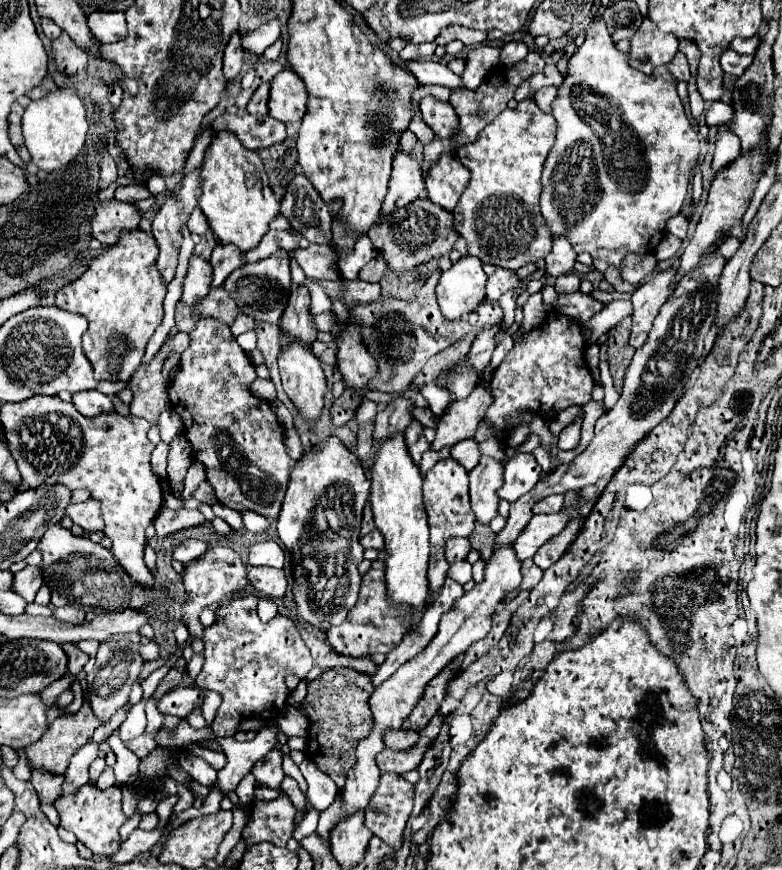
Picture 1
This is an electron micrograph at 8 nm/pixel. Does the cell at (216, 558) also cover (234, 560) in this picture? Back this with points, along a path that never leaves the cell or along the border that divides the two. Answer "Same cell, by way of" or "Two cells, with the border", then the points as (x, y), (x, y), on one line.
Same cell, by way of (225, 558)

